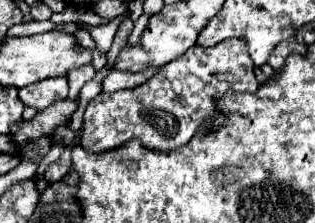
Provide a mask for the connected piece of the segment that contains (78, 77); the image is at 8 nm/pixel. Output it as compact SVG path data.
M83 66L79 70L73 70L67 80L69 80L69 100L75 100L79 96L79 90L83 88L83 84L87 80L91 80L95 76L95 70L93 66Z

